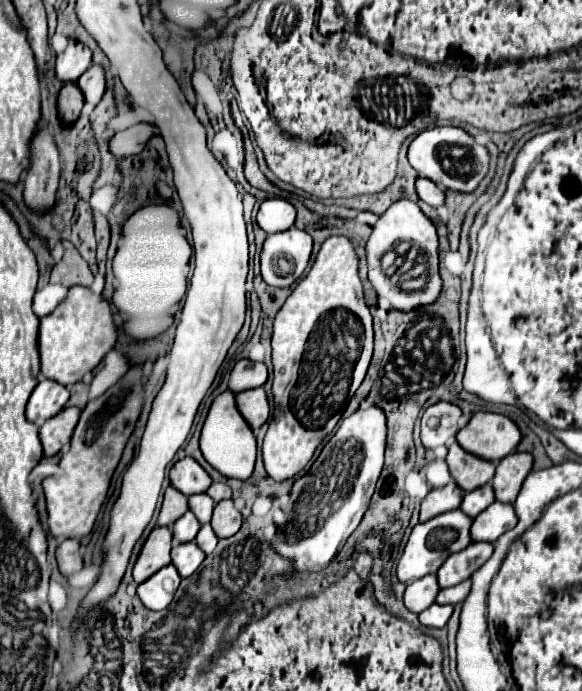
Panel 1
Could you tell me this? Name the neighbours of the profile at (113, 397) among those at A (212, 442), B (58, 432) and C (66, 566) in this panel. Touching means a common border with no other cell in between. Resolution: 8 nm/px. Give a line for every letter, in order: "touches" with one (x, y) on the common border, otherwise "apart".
A: apart
B: touches (73, 430)
C: touches (69, 537)

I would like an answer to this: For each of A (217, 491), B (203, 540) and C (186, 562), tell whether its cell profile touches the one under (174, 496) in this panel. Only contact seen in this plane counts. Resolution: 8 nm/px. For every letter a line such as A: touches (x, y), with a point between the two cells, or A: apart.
A: apart
B: apart
C: apart

